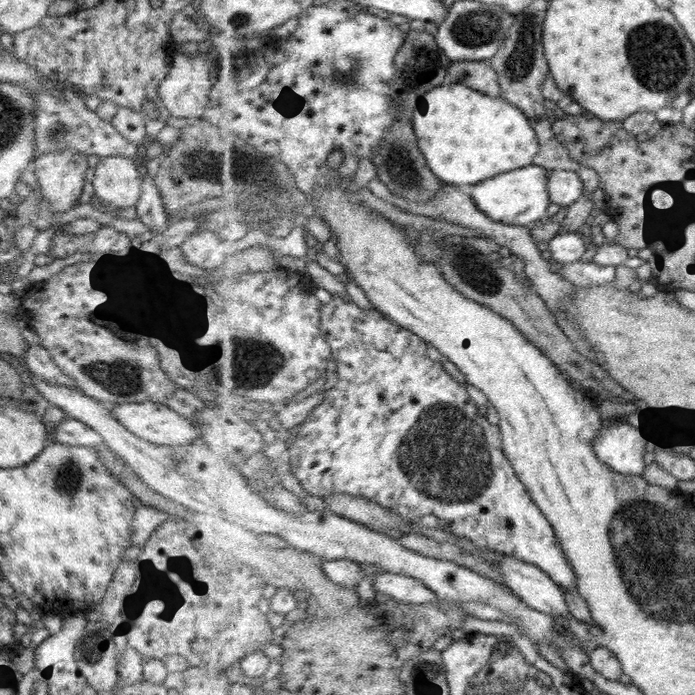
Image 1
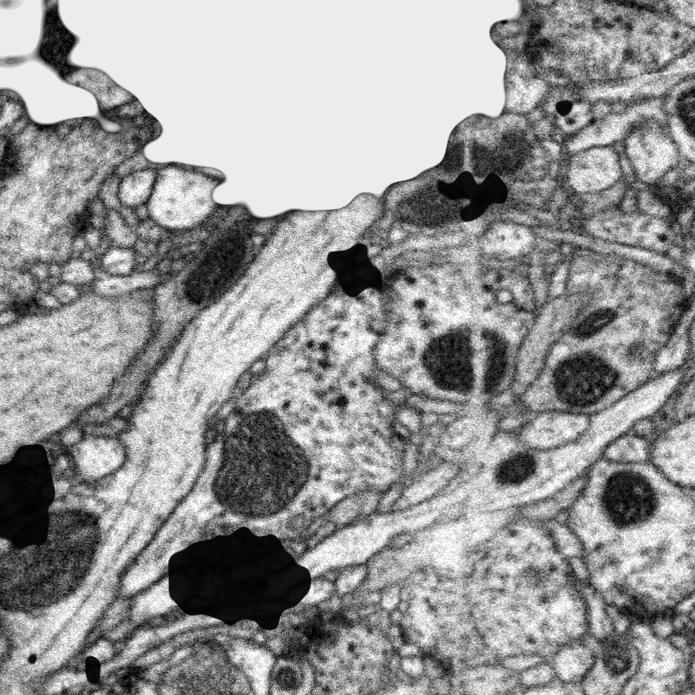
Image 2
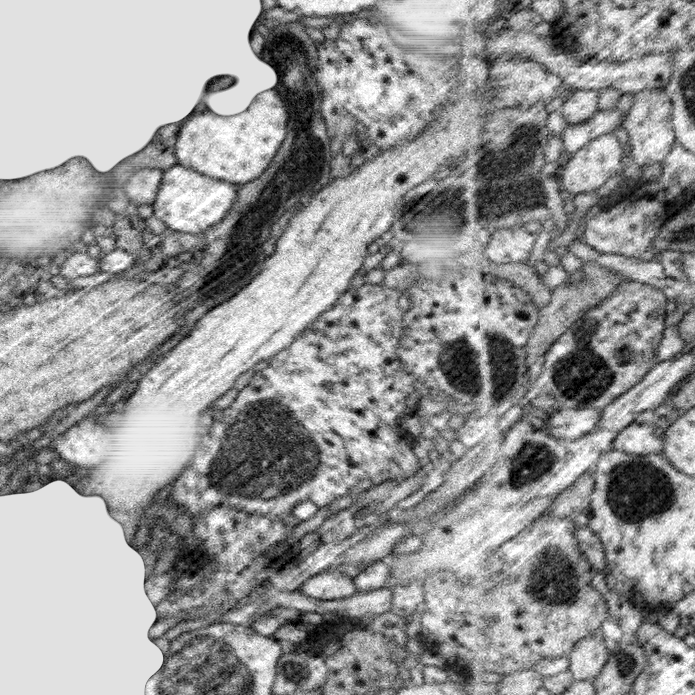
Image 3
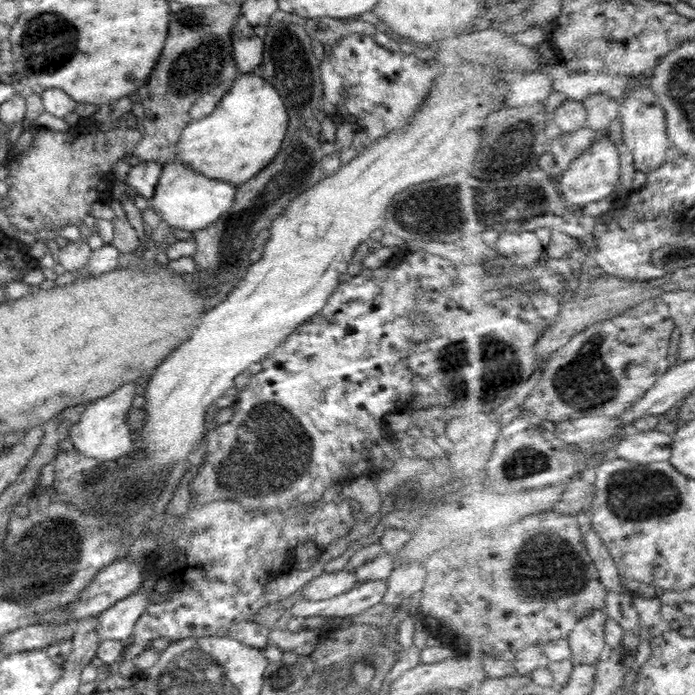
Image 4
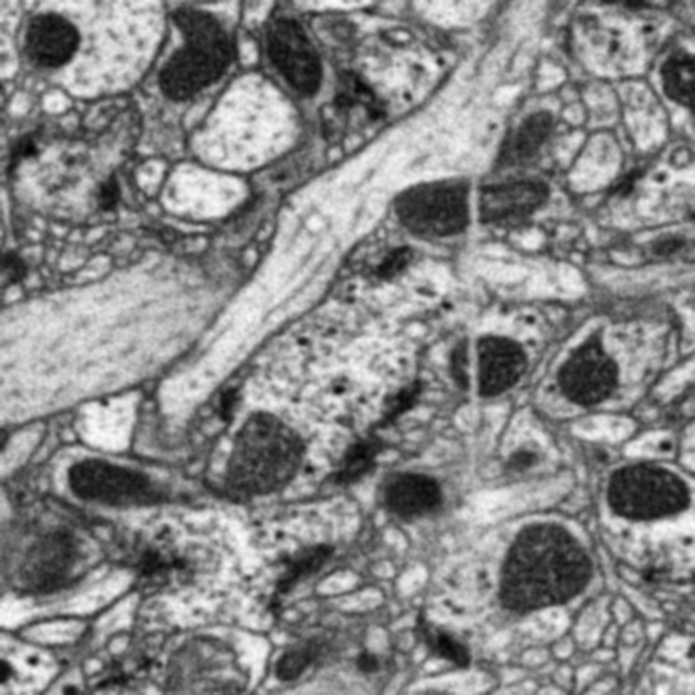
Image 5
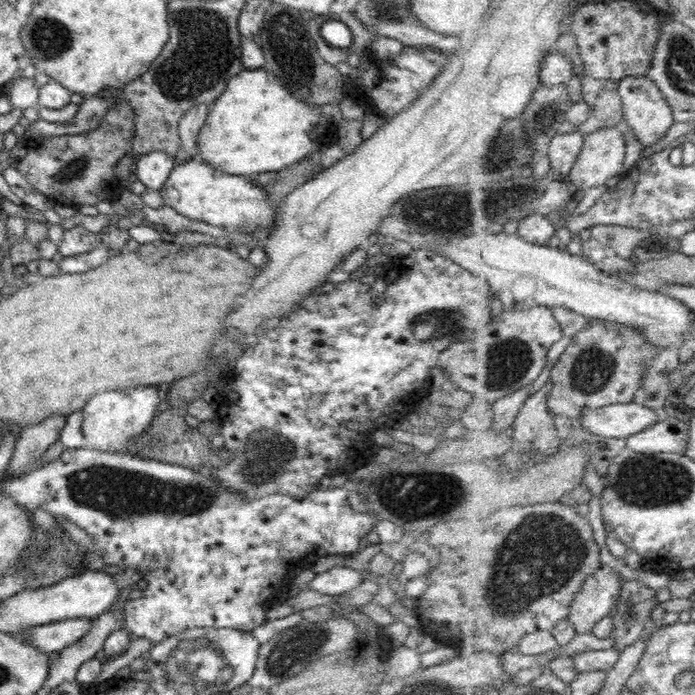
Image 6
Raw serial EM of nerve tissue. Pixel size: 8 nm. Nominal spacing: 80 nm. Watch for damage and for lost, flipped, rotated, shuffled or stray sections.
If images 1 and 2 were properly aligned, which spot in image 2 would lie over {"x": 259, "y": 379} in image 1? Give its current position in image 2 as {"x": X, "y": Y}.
{"x": 445, "y": 377}

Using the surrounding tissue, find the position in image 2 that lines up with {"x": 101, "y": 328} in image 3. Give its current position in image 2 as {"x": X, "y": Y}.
{"x": 104, "y": 333}

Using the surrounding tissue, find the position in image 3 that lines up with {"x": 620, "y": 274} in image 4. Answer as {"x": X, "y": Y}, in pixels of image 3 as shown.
{"x": 614, "y": 261}

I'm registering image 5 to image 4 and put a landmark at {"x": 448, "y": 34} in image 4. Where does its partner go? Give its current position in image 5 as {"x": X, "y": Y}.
{"x": 471, "y": 27}

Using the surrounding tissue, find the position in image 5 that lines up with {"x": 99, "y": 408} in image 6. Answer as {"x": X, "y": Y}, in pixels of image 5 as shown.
{"x": 95, "y": 405}

